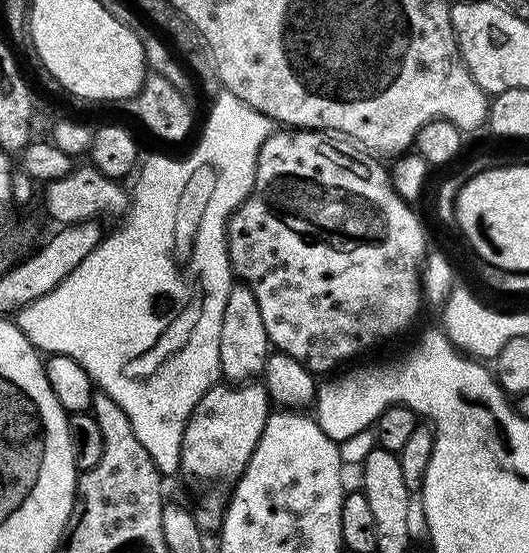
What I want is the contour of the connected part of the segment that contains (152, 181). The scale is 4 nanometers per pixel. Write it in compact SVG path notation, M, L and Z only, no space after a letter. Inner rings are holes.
M221 91L213 100L216 101L213 102L212 109L208 112L208 121L205 122L204 129L200 132L200 141L193 146L192 153L185 160L171 160L168 156L152 156L148 161L144 160L135 173L137 176L136 185L132 188L132 209L129 210L124 225L117 232L110 233L109 236L107 233L101 239L100 245L53 292L48 292L42 298L35 300L33 304L28 305L19 313L20 320L18 319L19 327L24 329L28 339L37 349L44 350L48 344L47 351L49 353L74 358L88 371L93 385L103 395L114 398L114 402L118 402L118 406L122 406L122 410L126 410L126 414L130 418L130 426L134 430L138 442L142 442L142 446L146 446L150 458L156 463L156 468L161 474L180 472L180 443L184 426L188 423L188 417L192 415L192 407L200 401L202 394L213 387L214 381L220 376L222 314L228 291L234 283L232 262L228 258L226 225L232 213L252 192L252 183L256 180L256 159L262 146L274 131L273 121L263 116L258 110L251 108L246 102L239 100L238 97Z

